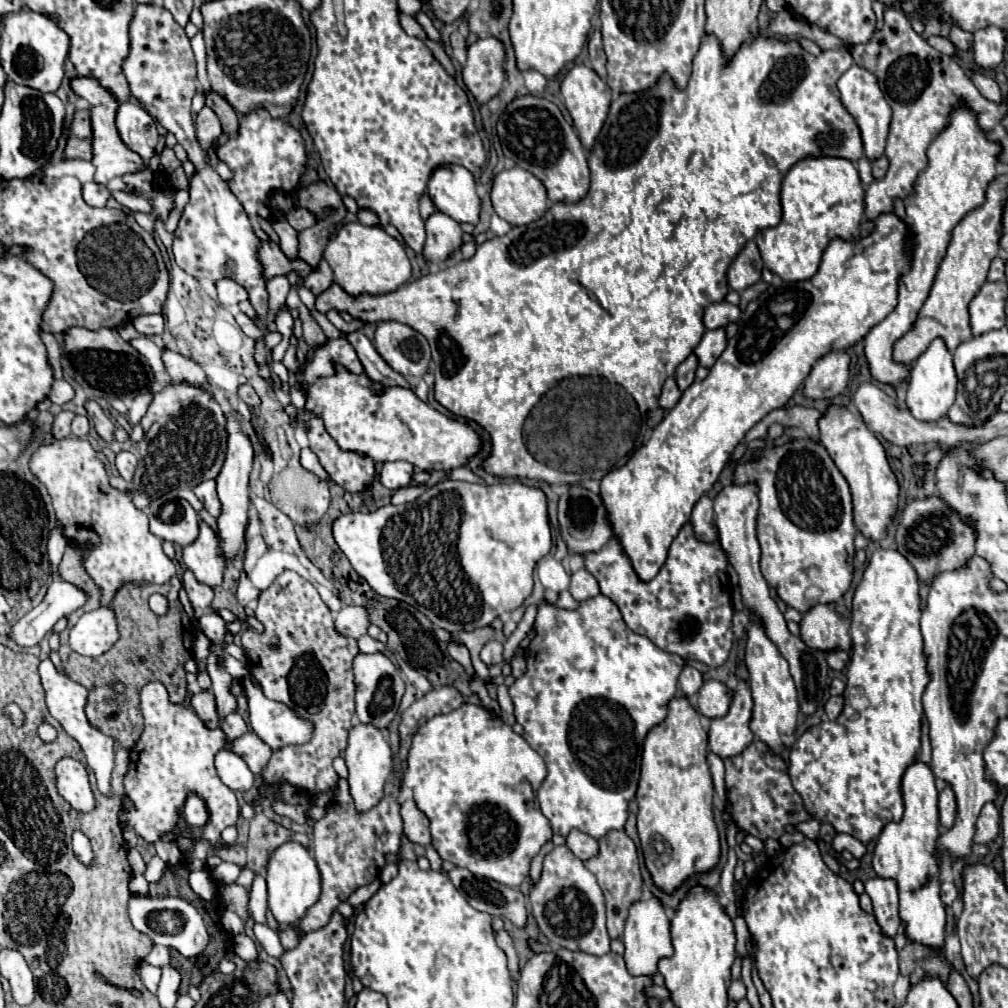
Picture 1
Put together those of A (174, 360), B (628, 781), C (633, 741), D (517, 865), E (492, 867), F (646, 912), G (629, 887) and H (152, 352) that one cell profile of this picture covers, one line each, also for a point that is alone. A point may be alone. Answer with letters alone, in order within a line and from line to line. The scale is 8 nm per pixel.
A
B C
D E
F
G
H

